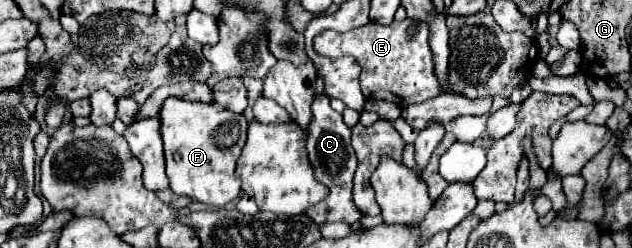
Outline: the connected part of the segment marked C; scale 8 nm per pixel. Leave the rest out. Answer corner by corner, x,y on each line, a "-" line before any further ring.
319,96
313,102
313,120
309,122
309,132
305,132
305,148
309,154
309,162
313,164
313,172
321,184
329,188
329,196
321,200
321,204
313,204
309,212
305,212
313,222
347,222
353,224
361,220
361,212
353,202
353,174
357,170
357,156
351,146
351,128
343,122
343,116
329,106
329,96

